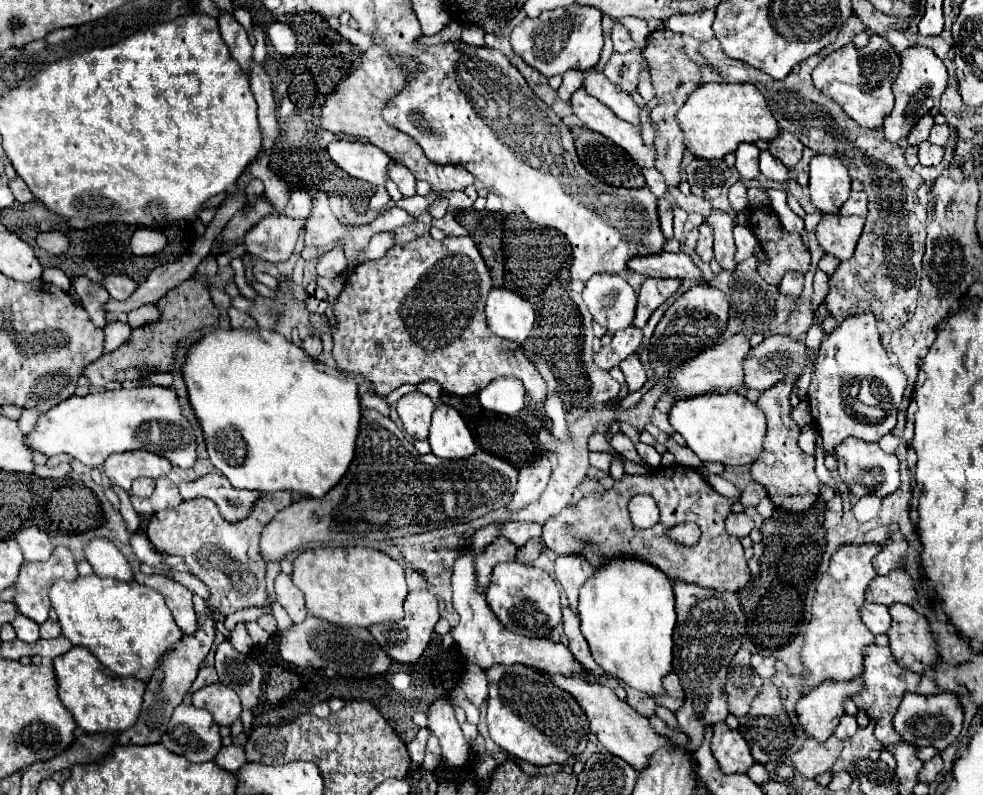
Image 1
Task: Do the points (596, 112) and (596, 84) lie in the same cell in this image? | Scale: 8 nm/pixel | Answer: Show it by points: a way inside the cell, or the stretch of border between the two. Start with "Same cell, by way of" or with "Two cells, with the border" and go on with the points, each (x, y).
Two cells, with the border (581, 88), (592, 97), (596, 97), (598, 101), (604, 103), (606, 107), (609, 107), (614, 112), (614, 115), (634, 125)

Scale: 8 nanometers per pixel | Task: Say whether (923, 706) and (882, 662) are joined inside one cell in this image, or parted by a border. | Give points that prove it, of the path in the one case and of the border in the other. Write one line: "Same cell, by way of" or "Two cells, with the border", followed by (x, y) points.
Two cells, with the border (902, 742), (900, 734), (896, 733), (896, 730), (893, 728), (892, 719), (902, 702), (904, 693), (912, 692), (928, 696), (935, 695), (940, 691)

